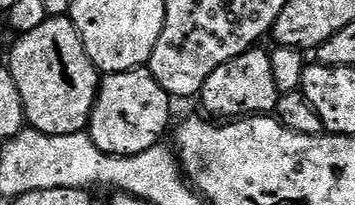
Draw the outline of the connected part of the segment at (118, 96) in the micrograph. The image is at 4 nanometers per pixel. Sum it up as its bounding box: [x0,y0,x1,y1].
[90,69,172,155]

